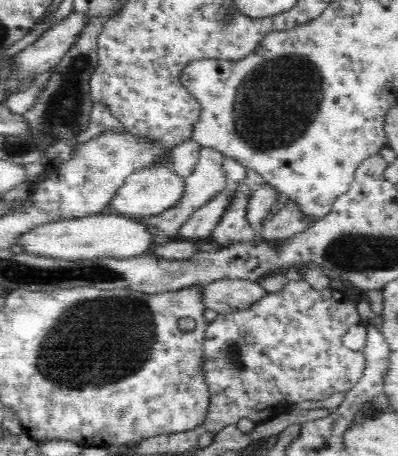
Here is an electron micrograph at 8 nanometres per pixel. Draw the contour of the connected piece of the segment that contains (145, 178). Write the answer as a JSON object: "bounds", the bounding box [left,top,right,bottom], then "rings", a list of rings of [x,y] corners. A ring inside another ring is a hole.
{"bounds":[108,164,185,218],"rings":[[[155,164],[135,170],[126,177],[124,184],[115,192],[108,204],[111,213],[123,214],[126,218],[152,217],[167,211],[183,196],[185,179],[178,176],[169,165]]]}

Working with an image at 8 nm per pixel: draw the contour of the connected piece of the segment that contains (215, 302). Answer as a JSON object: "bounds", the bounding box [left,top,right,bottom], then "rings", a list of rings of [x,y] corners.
{"bounds":[202,279,268,315],"rings":[[[222,279],[202,286],[204,310],[213,310],[220,315],[250,308],[268,292],[259,281],[246,279]]]}

